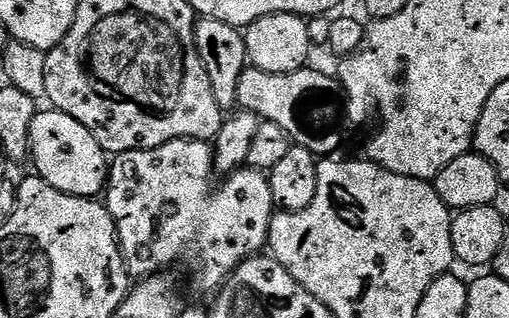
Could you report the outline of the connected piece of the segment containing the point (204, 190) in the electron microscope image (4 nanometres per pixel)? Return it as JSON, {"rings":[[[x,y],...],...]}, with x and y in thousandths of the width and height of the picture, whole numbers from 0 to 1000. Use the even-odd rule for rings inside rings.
{"rings":[[[513,377],[493,443],[487,522],[448,544],[440,557],[442,579],[428,591],[418,591],[418,469],[401,440],[338,440],[297,472],[228,481],[214,519],[214,575],[206,585],[202,638],[230,714],[230,767],[238,777],[246,846],[255,871],[305,868],[332,849],[354,818],[371,818],[381,899],[395,918],[424,925],[479,818],[507,802],[527,770],[540,645],[523,547],[562,491],[568,462],[568,428],[548,409],[540,384]]]}

